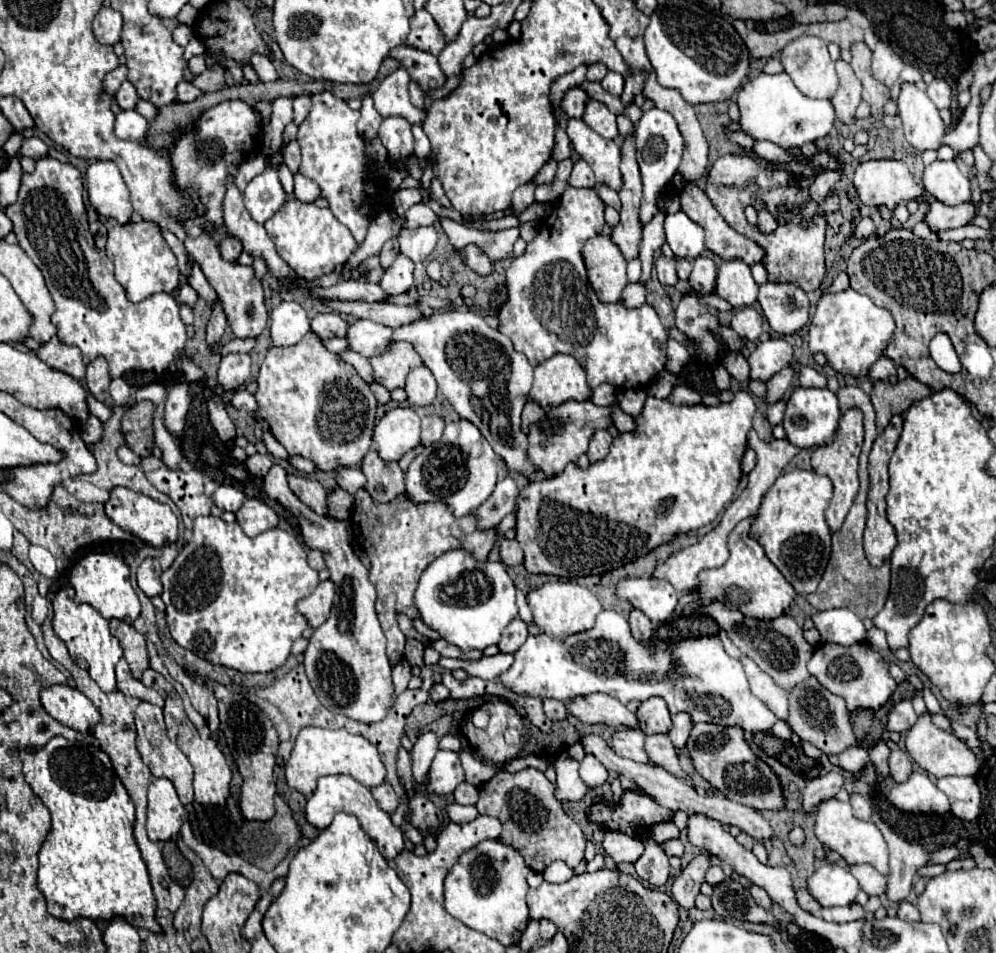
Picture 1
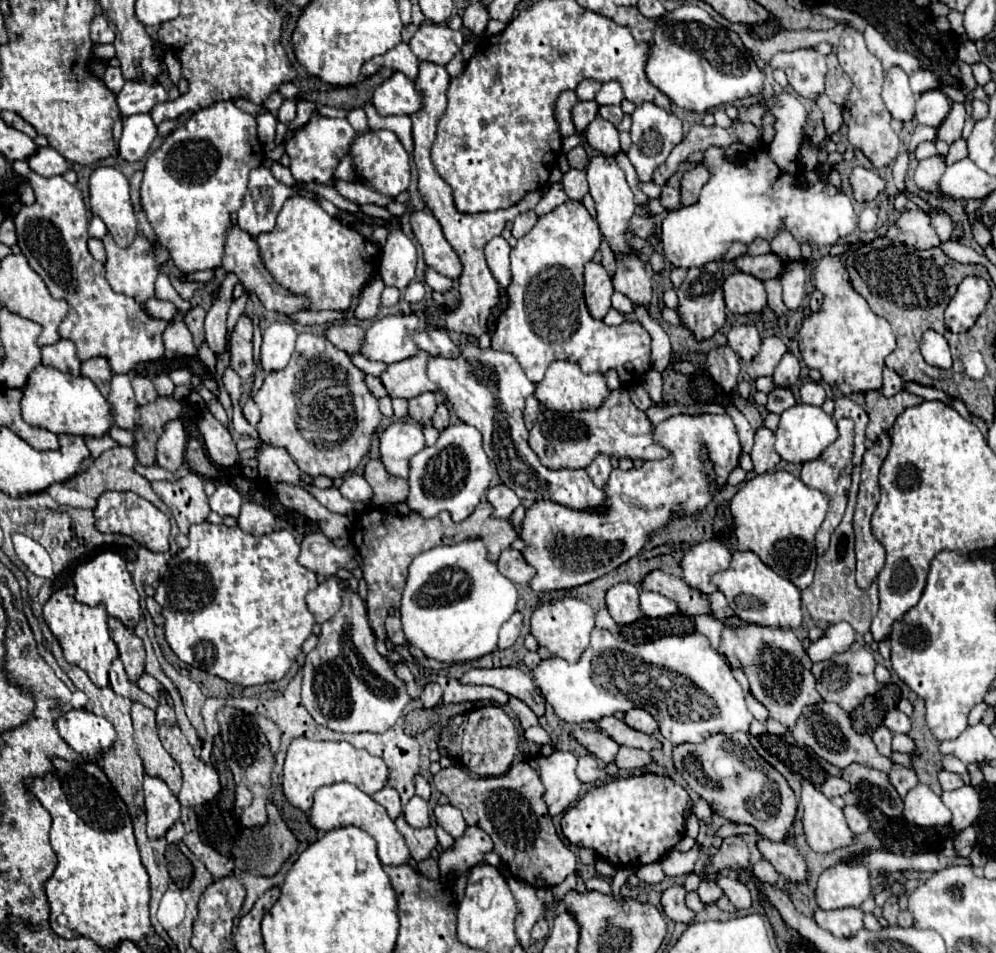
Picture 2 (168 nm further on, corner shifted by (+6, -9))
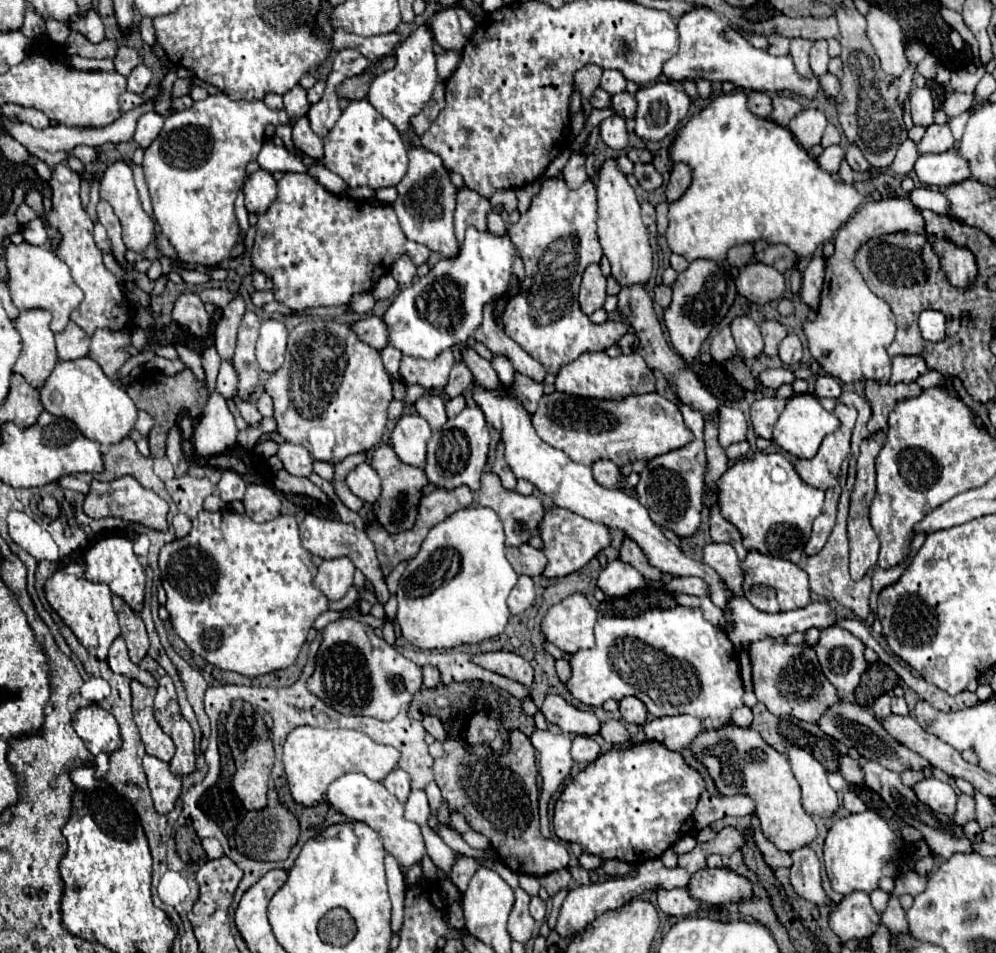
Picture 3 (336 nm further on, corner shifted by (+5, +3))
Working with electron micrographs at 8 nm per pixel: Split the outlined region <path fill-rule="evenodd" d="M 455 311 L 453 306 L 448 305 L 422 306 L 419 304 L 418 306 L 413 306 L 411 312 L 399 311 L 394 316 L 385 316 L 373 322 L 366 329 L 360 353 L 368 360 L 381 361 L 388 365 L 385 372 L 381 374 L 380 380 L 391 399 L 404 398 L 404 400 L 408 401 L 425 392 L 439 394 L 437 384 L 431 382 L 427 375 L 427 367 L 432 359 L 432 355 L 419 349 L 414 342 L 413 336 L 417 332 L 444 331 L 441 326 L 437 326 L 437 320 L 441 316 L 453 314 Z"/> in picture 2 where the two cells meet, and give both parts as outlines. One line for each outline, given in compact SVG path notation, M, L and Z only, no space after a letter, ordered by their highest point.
M437 305L437 306L413 306L411 312L402 312L394 314L394 316L385 316L380 320L372 323L372 325L366 329L364 336L363 346L360 353L368 360L381 361L384 364L394 364L394 362L400 362L411 356L416 356L419 352L419 347L414 342L414 333L426 332L433 330L444 331L441 326L437 326L437 320L441 316L455 313L453 306Z
M420 349L416 356L389 364L380 377L389 397L404 398L408 401L425 392L439 394L437 384L431 382L427 375L431 359L432 355L429 352Z

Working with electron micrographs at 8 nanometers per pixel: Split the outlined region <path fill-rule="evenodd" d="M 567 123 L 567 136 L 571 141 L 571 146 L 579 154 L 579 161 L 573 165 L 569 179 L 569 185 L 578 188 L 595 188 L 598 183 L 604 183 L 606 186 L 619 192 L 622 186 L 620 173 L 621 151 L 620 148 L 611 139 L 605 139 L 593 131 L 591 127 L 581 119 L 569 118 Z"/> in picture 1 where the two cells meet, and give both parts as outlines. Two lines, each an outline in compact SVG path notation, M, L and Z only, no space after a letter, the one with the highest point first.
M569 118L567 136L571 146L581 159L591 166L598 183L619 192L622 186L620 173L621 151L611 139L605 139L593 131L581 119Z
M579 159L573 165L569 185L578 188L595 188L598 185L593 169L584 159Z

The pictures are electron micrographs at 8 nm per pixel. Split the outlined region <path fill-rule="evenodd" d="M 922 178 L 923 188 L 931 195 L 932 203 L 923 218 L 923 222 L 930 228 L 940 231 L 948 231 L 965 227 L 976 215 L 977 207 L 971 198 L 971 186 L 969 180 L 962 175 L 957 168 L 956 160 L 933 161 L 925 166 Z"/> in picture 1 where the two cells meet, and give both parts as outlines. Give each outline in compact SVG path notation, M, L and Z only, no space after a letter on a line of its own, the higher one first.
M956 160L933 161L925 166L922 178L923 188L931 195L932 200L955 206L972 202L969 180L957 168Z
M932 200L931 206L923 218L923 222L930 228L940 231L948 231L965 227L976 215L975 203L965 202L955 206L947 206L939 201Z

